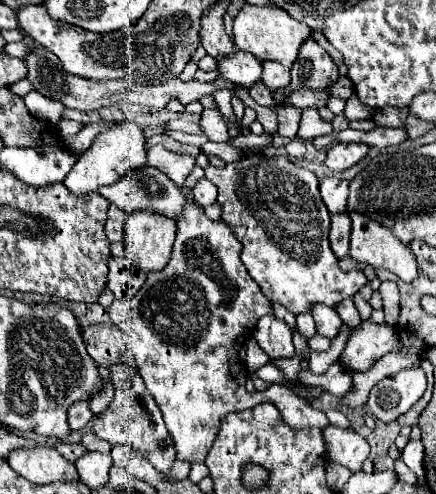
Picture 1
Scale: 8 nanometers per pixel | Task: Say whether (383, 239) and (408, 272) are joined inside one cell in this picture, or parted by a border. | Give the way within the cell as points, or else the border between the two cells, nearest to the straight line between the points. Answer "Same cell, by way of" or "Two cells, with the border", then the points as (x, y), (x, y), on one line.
Same cell, by way of (397, 254)

